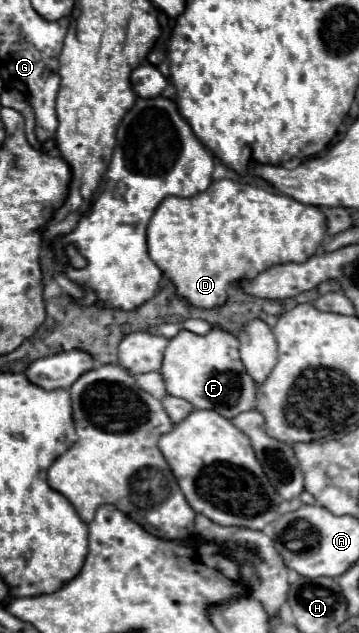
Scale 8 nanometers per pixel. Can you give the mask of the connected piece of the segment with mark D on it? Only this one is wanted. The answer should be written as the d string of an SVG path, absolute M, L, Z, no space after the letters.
M222 179L214 181L206 191L194 197L166 197L154 211L146 235L150 259L174 285L176 295L186 299L192 307L214 309L228 301L228 289L238 287L238 281L250 281L250 277L256 277L262 269L278 263L308 261L326 235L326 217L314 205L304 205L292 197L252 187L248 183Z

